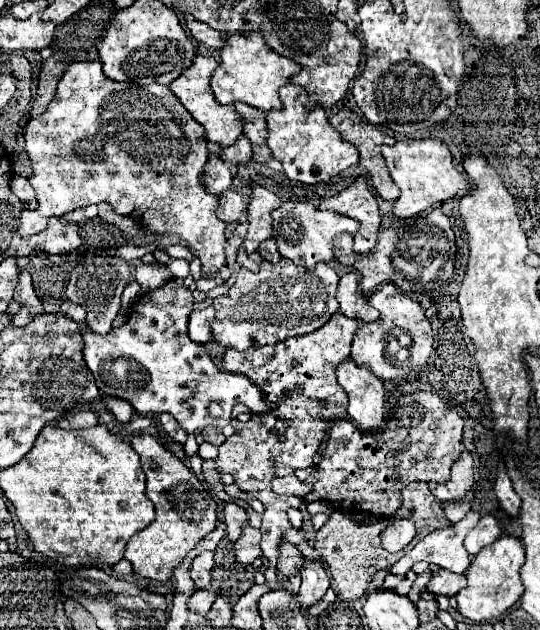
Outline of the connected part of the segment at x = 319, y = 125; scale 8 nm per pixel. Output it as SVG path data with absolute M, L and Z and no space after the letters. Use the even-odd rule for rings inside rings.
M287 84L279 90L283 102L281 110L267 112L267 146L273 156L283 164L287 178L301 184L327 182L345 168L359 162L359 152L353 144L341 140L339 132L329 124L323 108L309 108L309 94L295 84Z

